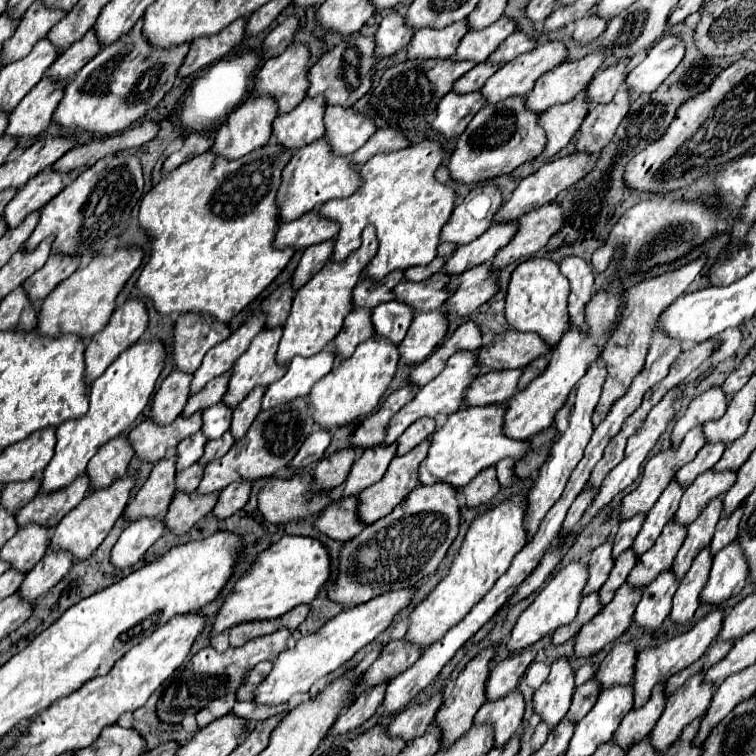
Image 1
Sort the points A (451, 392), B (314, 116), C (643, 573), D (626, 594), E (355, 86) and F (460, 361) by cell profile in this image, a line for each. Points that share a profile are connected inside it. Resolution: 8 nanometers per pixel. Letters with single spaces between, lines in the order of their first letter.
A F
B
C
D
E

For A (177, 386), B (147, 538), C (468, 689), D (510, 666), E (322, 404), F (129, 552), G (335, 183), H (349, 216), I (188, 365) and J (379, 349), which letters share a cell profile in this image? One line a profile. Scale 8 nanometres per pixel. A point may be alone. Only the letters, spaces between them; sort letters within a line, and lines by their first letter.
A
B F
C
D
E J
G
H
I

